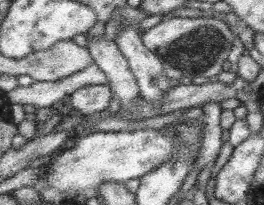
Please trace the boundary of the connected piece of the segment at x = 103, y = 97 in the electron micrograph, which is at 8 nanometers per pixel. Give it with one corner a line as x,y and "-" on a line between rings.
96,84
77,89
65,99
65,106
75,112
96,116
110,105
112,92
109,85

